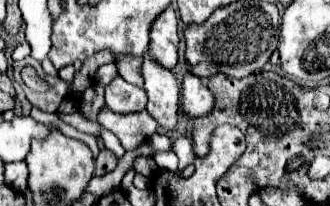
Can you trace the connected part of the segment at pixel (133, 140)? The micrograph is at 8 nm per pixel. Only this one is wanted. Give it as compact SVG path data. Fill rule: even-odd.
M106 106L98 114L98 122L114 132L124 148L136 148L144 140L148 140L156 130L156 120L144 110L144 112L132 112L132 114L114 114Z

